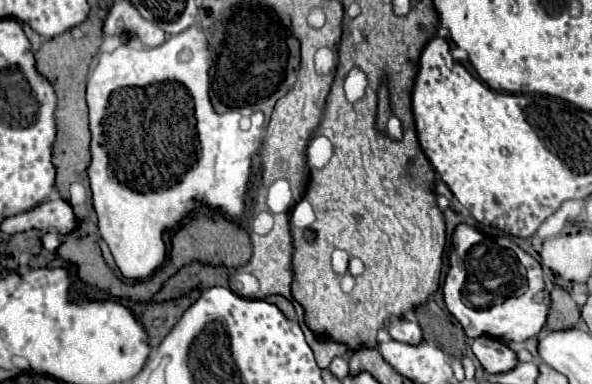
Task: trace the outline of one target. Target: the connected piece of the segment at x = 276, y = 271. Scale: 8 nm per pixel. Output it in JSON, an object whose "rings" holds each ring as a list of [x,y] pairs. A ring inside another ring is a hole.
{"rings":[[[274,214],[274,228],[266,236],[250,236],[252,238],[252,258],[244,268],[238,268],[234,272],[252,272],[260,280],[260,294],[282,294],[290,300],[294,296],[290,294],[290,282],[294,280],[294,270],[290,270],[290,258],[292,258],[292,234],[290,234],[290,216],[286,214]]]}

